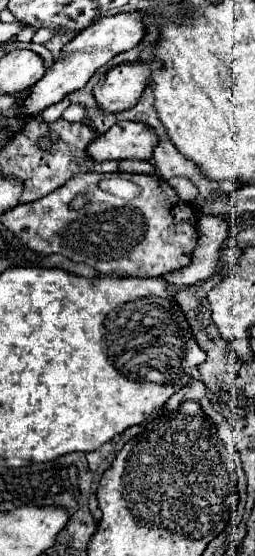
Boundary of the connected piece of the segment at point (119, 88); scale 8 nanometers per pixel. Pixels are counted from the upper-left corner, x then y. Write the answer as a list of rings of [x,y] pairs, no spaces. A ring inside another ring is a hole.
[[[156,61],[124,63],[110,69],[94,87],[94,97],[100,109],[104,113],[120,113],[134,107],[156,69],[162,69]]]

